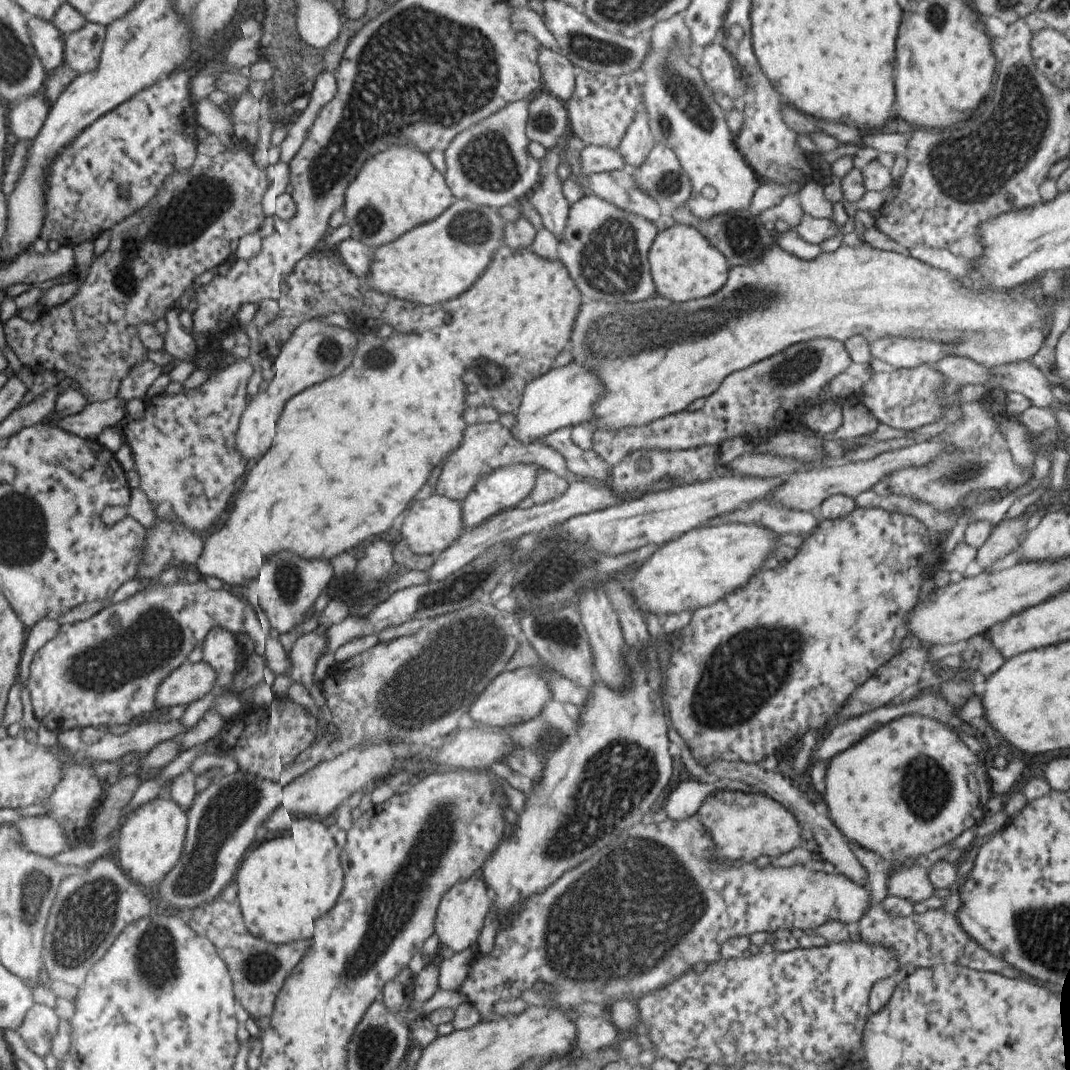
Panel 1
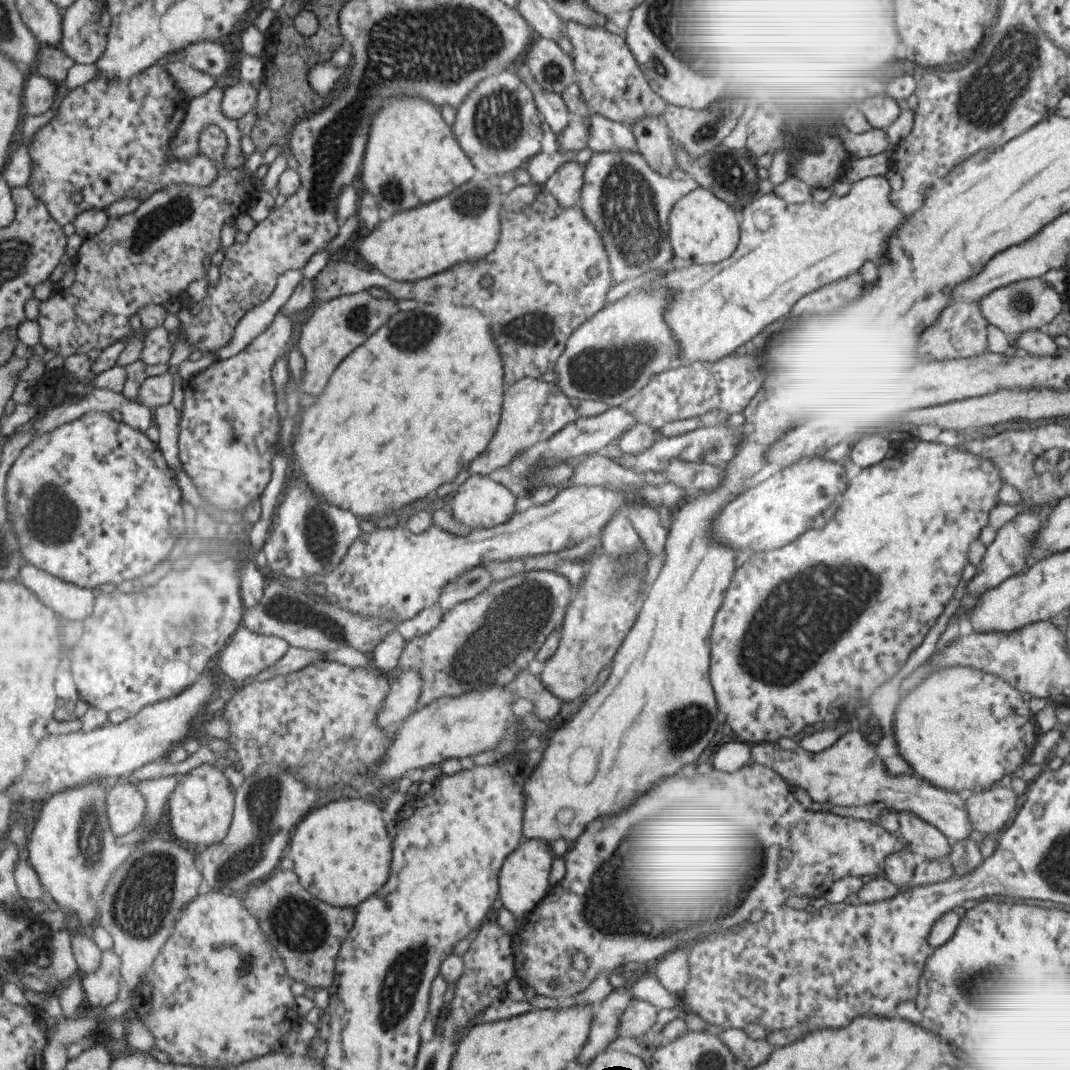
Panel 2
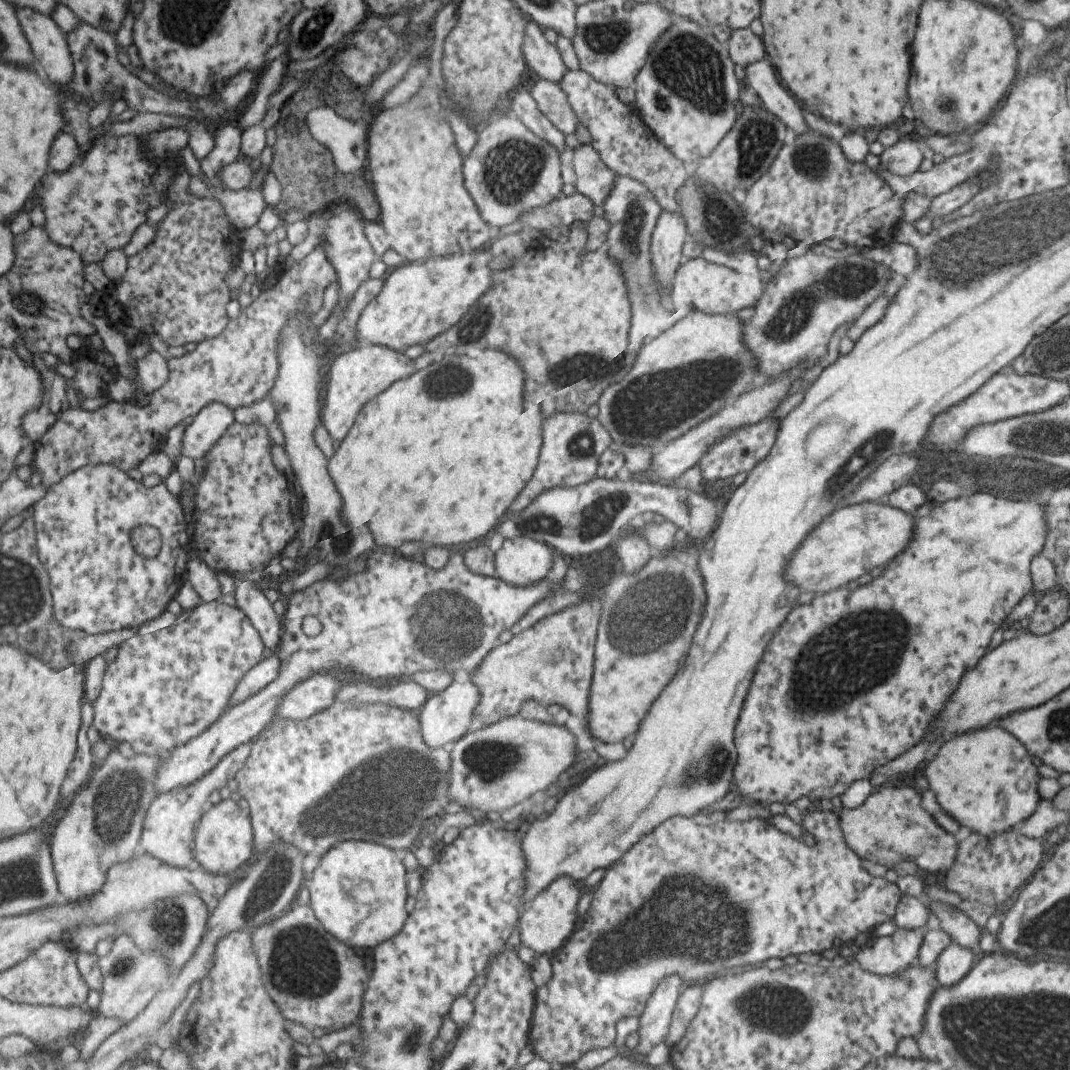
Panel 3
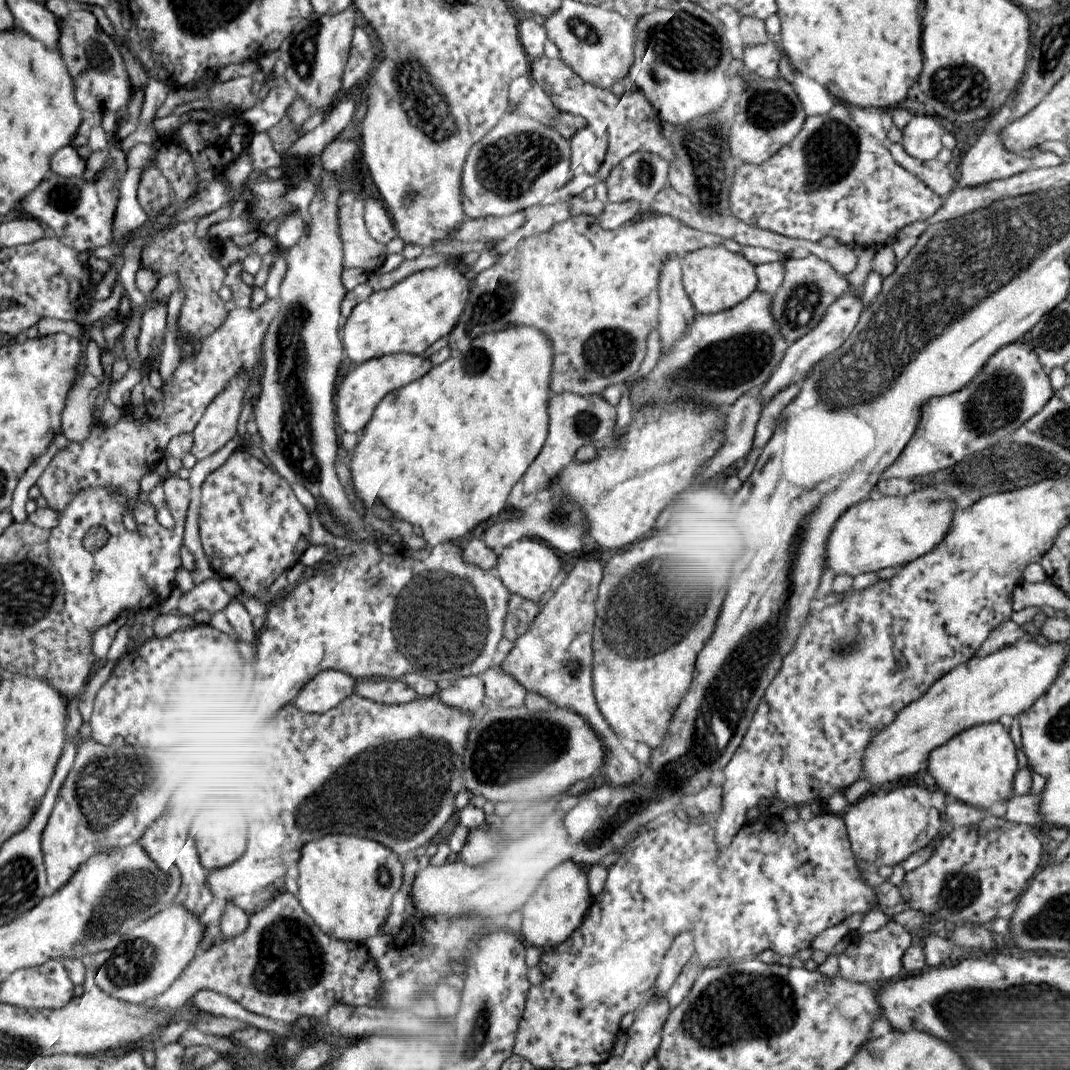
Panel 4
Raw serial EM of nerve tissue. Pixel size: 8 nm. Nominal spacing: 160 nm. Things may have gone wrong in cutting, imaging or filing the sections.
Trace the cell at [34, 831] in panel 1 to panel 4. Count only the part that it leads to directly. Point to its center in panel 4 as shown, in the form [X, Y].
[165, 840]

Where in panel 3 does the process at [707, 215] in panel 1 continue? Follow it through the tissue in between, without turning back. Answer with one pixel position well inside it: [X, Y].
[688, 93]

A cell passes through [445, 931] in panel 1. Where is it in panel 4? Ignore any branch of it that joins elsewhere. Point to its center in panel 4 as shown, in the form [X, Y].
[557, 907]

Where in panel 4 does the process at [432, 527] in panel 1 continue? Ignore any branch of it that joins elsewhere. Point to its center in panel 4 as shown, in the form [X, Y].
[526, 569]

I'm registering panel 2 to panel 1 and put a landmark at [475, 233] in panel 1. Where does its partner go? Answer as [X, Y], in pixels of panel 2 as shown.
[493, 205]

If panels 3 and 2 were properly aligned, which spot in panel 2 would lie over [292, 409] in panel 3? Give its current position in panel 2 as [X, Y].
[277, 356]

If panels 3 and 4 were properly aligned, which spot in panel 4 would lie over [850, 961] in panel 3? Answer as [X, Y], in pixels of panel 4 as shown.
[846, 960]

